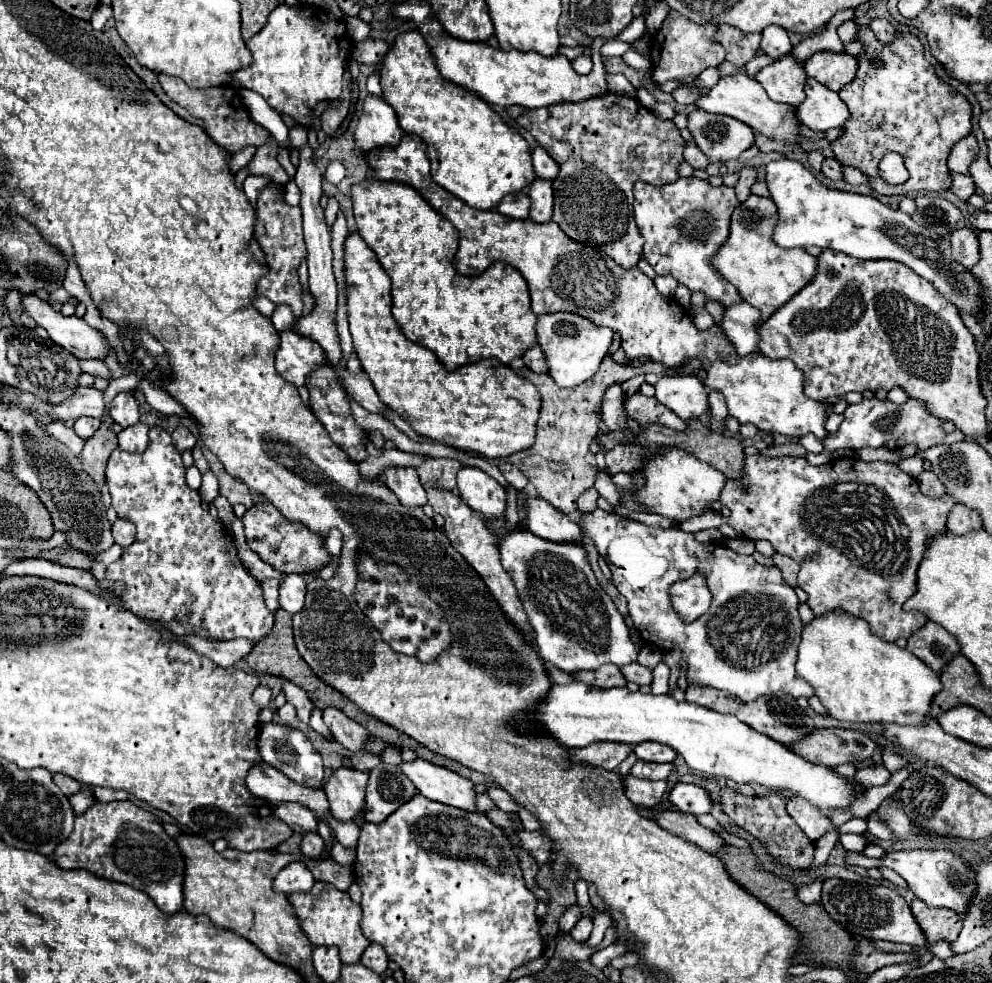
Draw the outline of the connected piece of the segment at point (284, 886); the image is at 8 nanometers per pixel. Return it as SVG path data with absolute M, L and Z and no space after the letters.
M290 862L278 872L274 880L274 892L282 892L286 896L310 892L312 886L314 886L314 878L304 862Z

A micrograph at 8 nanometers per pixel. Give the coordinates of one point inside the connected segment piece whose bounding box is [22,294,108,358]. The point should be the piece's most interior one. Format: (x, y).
(72, 333)

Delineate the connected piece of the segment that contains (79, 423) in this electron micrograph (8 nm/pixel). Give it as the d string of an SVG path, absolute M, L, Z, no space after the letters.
M80 416L74 424L74 432L80 436L80 438L88 438L96 432L96 428L100 426L100 420L98 418L90 418L90 416Z

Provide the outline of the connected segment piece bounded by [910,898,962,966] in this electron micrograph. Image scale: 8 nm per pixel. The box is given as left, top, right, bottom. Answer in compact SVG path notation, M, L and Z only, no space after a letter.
M914 898L912 900L912 914L916 922L920 924L926 944L920 948L920 966L926 965L926 962L932 960L932 952L928 952L938 940L948 940L954 942L962 930L960 916L954 910L948 908L928 908L922 900Z

